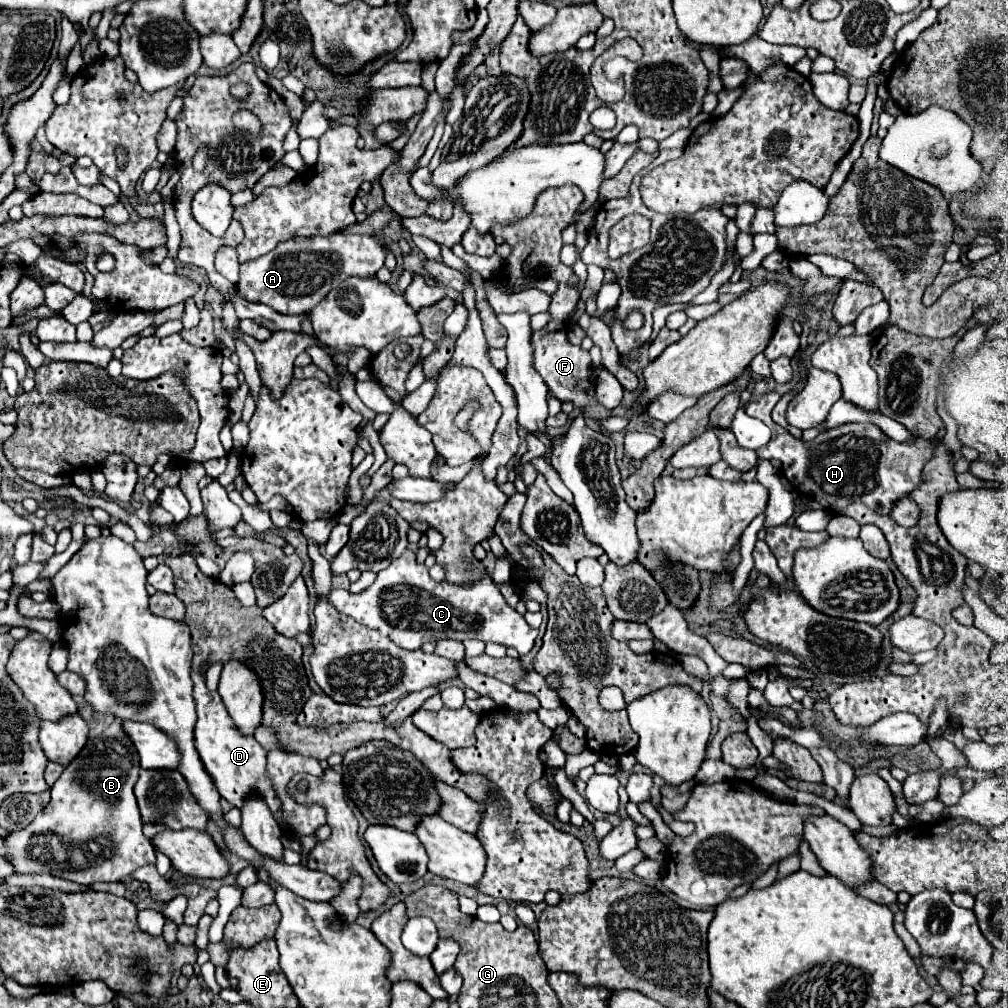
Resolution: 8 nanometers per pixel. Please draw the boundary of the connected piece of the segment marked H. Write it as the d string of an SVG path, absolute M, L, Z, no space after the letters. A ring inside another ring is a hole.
M768 392L752 400L746 408L748 416L762 420L772 430L772 440L758 450L758 456L764 460L780 460L786 480L798 494L816 500L822 508L846 508L852 502L862 502L876 508L878 514L888 514L898 498L908 496L912 488L916 488L922 468L934 456L934 440L914 438L912 442L896 442L878 426L858 422L830 428L810 442L798 440L770 418L774 402L778 400L778 392Z

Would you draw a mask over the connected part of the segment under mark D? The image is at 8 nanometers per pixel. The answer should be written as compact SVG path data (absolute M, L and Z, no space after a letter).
M192 672L192 682L194 682L194 700L196 700L196 728L194 728L194 742L196 750L200 754L200 760L204 762L204 768L212 776L218 792L222 798L226 798L232 806L240 808L242 800L248 794L262 794L266 804L270 806L272 814L278 818L280 812L280 800L276 798L272 784L266 776L266 750L260 748L260 744L252 736L240 734L240 730L234 726L232 718L228 716L222 698L218 692L210 692L206 688L206 678L204 672Z

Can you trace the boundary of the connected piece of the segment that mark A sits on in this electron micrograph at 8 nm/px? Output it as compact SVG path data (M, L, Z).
M312 236L280 242L272 252L240 264L238 290L252 302L272 306L284 314L310 312L332 288L348 276L374 276L384 266L384 250L372 236Z

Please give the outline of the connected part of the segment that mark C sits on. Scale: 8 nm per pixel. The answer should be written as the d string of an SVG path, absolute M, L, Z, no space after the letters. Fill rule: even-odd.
M406 550L386 570L380 570L370 588L358 594L334 590L330 600L340 612L352 616L368 628L378 630L406 650L418 650L424 642L440 638L476 638L482 642L496 642L506 648L516 648L520 656L524 656L532 650L538 636L538 630L504 602L500 590L494 588L488 574L476 580L472 586L434 582L428 576L428 568L416 562L412 550Z

